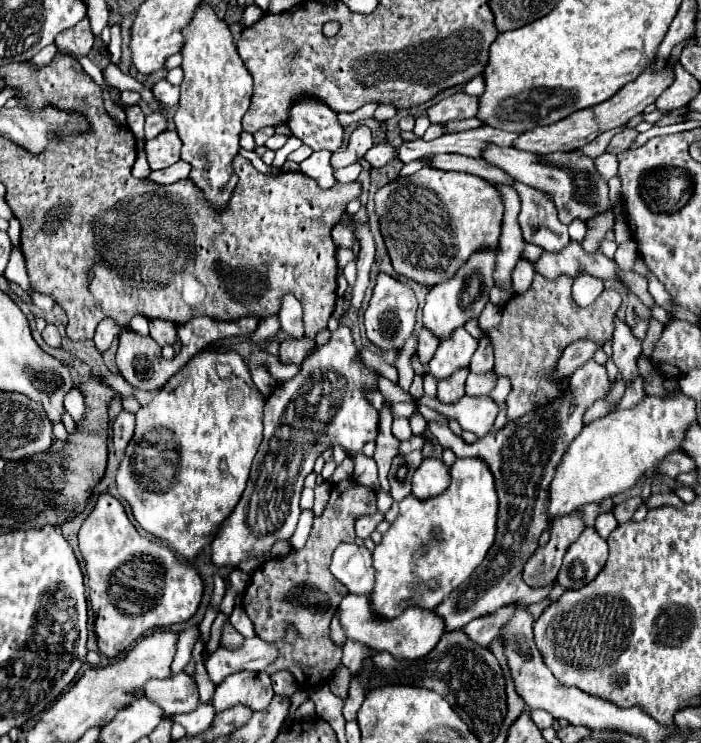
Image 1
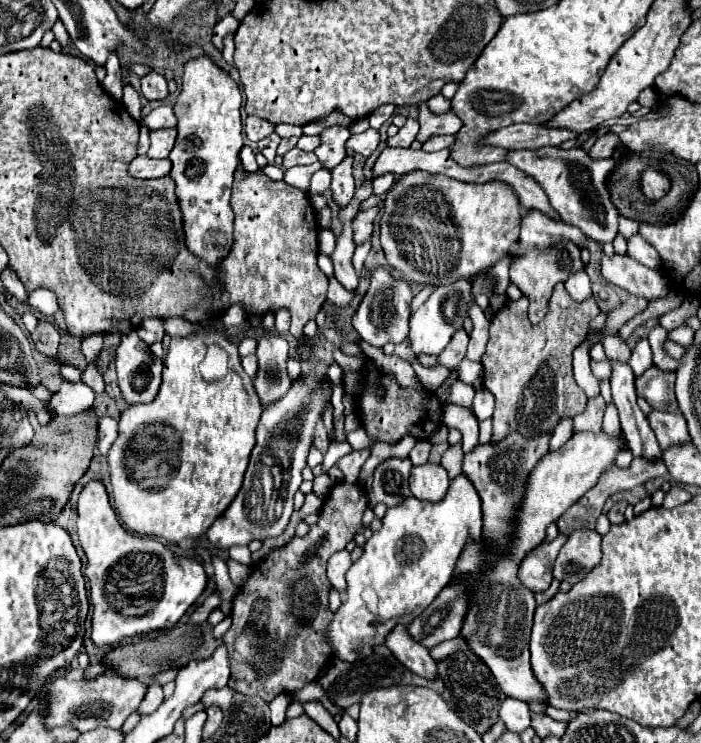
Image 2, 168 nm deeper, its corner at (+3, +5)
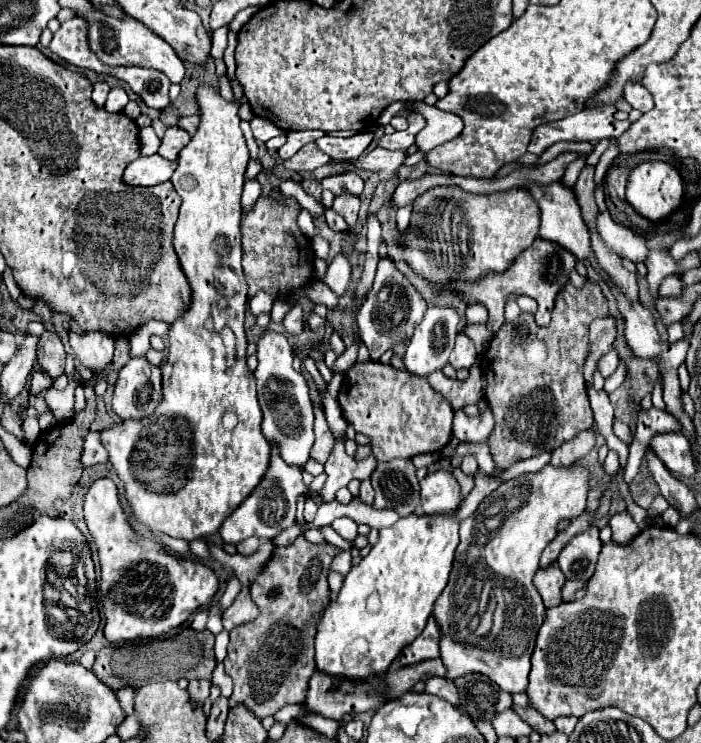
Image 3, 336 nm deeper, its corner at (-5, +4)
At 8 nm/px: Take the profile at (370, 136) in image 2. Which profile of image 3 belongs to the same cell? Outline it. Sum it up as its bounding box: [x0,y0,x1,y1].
[316,132,372,160]

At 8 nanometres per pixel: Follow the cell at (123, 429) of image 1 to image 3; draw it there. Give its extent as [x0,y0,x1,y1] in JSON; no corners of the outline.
[80,432,108,468]

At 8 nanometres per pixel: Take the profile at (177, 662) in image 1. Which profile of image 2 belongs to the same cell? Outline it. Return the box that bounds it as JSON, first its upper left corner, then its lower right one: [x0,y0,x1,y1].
[138,677,164,715]

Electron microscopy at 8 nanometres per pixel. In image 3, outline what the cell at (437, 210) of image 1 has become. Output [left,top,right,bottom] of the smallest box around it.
[404,186,540,284]

